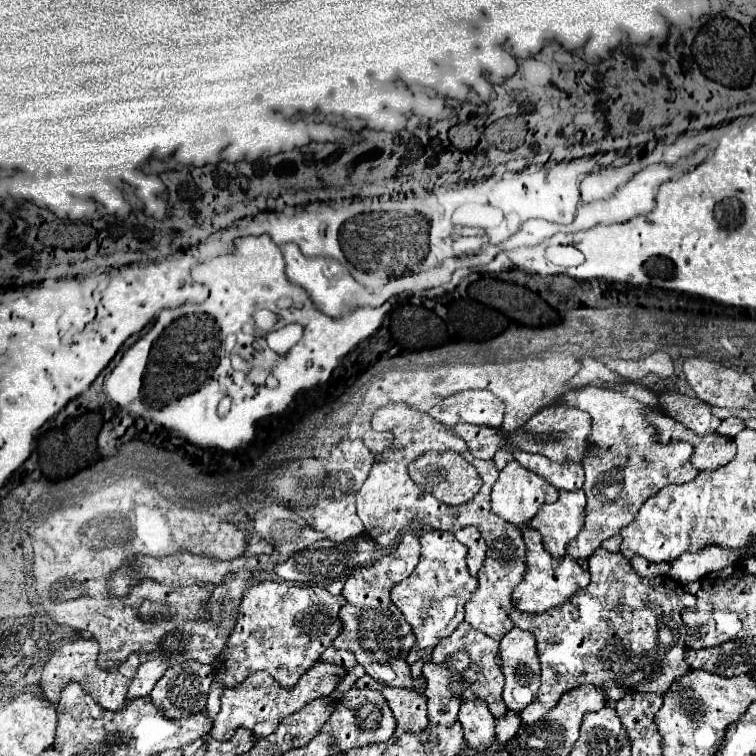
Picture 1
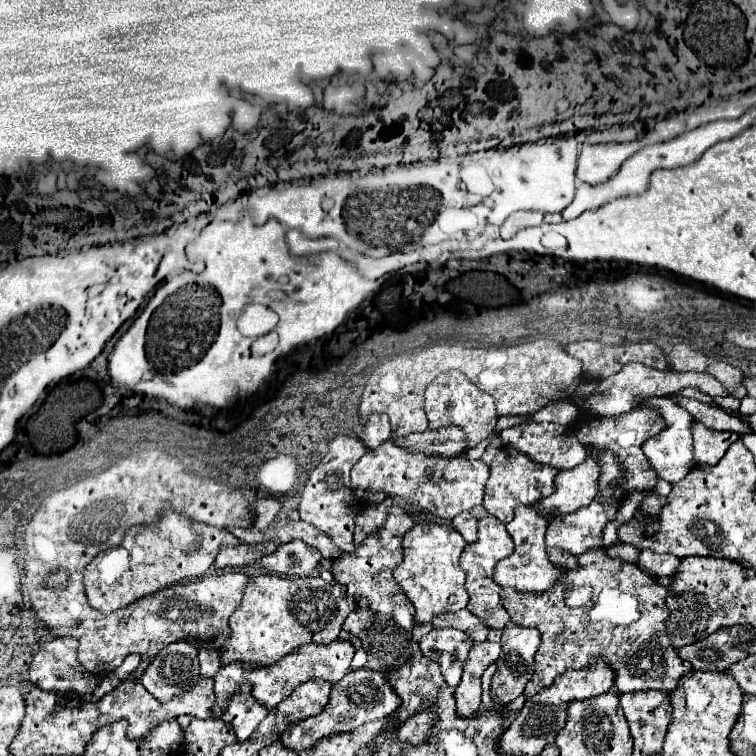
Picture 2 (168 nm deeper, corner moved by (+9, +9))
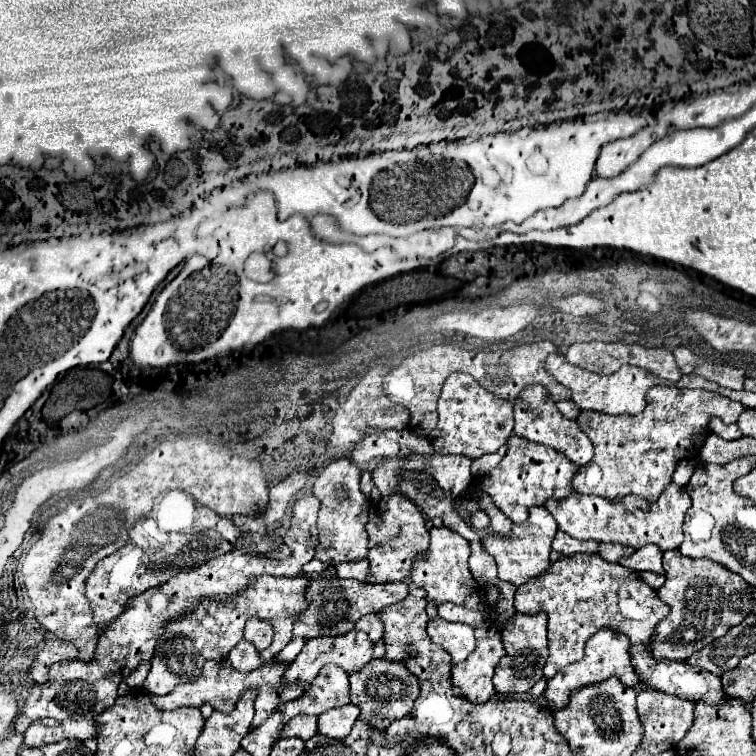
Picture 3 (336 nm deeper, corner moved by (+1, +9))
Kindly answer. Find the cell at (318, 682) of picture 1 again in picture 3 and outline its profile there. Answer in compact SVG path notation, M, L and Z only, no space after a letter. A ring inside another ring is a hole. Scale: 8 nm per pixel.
M351 630L343 636L321 636L321 638L311 638L305 642L303 650L297 654L297 658L287 664L285 668L285 674L283 674L283 680L281 684L283 686L291 686L291 684L301 684L301 686L309 686L315 676L319 674L319 670L327 664L337 664L339 668L343 668L347 674L353 674L357 672L359 668L363 668L369 660L371 660L371 652L373 652L373 642L369 640L369 636L365 632L359 632L359 630Z

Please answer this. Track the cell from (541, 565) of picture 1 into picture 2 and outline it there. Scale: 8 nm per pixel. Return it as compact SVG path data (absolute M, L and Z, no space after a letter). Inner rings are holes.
M519 506L519 508L515 508L515 518L507 526L509 534L515 540L515 552L509 558L499 560L499 564L495 566L495 576L493 576L493 580L501 588L509 588L511 586L511 588L521 590L521 592L545 592L565 572L565 570L555 568L549 562L549 556L545 552L545 548L547 548L545 546L547 524L549 524L549 520L545 516L539 516L535 512L535 508L531 508L531 506Z

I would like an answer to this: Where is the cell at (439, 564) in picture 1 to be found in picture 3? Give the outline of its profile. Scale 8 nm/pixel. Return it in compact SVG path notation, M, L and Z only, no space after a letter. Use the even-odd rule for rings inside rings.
M433 526L429 532L431 532L429 548L415 556L413 568L411 568L411 580L427 592L427 602L433 602L435 606L441 606L445 602L465 604L469 596L481 590L481 586L477 584L477 580L473 578L467 566L467 558L471 554L469 542L445 526L439 526L439 528Z

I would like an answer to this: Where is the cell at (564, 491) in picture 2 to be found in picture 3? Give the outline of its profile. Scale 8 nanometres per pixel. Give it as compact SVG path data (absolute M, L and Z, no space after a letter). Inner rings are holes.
M657 386L647 392L647 408L635 416L609 416L599 412L581 412L579 428L595 446L595 456L573 476L573 490L579 494L595 494L607 500L629 494L657 500L671 484L675 462L697 454L709 434L709 418L719 416L725 424L737 422L743 404L707 390L687 390L677 386Z

